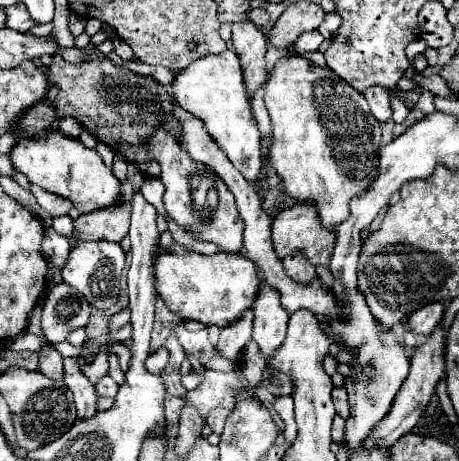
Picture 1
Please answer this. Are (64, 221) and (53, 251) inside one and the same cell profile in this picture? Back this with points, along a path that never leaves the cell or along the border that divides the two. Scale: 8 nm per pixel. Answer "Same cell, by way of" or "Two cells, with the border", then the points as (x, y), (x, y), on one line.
Two cells, with the border (52, 226), (56, 230), (56, 233), (59, 233), (60, 235), (66, 237), (68, 240), (72, 242)

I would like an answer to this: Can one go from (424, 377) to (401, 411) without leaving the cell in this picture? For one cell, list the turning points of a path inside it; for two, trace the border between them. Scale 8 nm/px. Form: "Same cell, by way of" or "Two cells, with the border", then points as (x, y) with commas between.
Same cell, by way of (409, 392)

